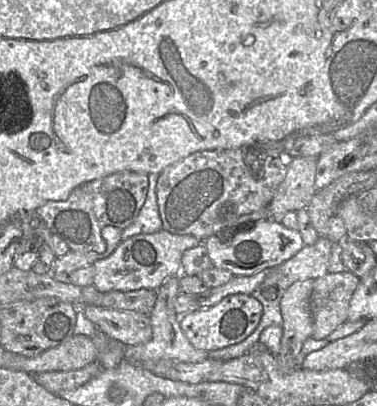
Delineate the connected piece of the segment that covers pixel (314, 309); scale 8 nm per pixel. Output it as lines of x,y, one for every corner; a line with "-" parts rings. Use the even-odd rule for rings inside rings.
349,270
338,273
327,272
314,280
310,297
313,339
326,339
347,321
350,300
360,280

